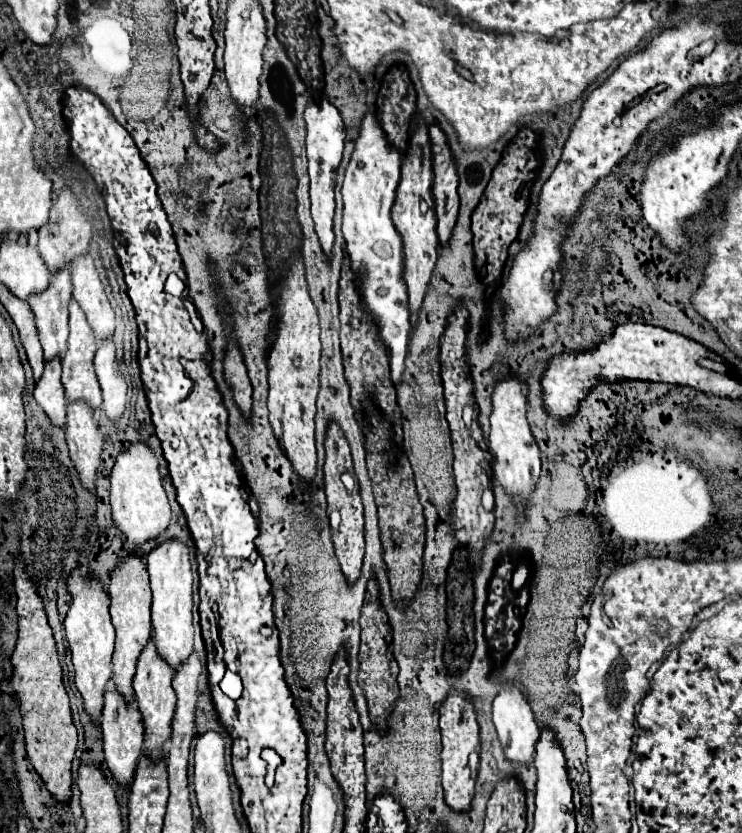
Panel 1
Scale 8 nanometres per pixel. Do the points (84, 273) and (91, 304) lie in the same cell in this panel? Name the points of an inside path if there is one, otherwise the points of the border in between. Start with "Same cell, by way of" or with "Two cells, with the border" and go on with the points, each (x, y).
Same cell, by way of (93, 297)

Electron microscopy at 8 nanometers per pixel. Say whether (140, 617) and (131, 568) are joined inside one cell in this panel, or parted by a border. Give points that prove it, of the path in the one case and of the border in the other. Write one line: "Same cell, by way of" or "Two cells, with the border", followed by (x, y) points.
Same cell, by way of (137, 593)

